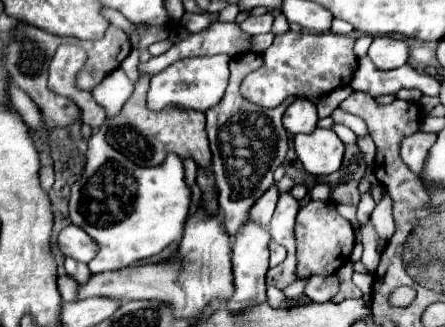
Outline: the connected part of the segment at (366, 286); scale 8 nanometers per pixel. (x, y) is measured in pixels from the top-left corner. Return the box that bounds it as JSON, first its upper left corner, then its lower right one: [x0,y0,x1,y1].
[352,272,374,294]

